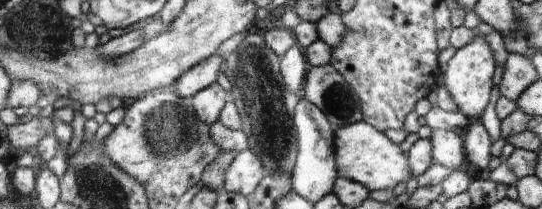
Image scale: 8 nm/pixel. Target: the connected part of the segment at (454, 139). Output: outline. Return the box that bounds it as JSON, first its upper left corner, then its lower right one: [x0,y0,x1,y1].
[433,130,464,170]

